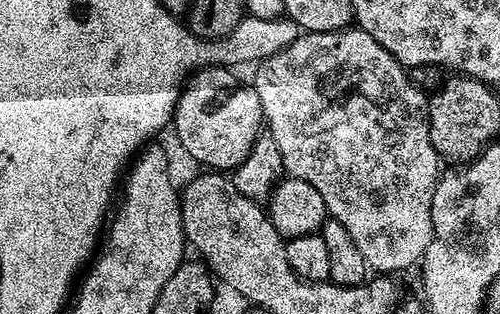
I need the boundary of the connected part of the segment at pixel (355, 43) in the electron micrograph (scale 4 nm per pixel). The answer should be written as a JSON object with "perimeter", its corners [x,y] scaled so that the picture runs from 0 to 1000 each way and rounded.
{"perimeter":[[[718,89],[644,102],[642,108],[602,105],[600,118],[590,121],[572,159],[528,188],[510,213],[510,223],[508,283],[532,379],[534,424],[548,433],[548,459],[556,459],[556,484],[564,484],[570,557],[578,567],[612,573],[612,586],[628,586],[628,599],[636,599],[636,611],[644,611],[644,637],[652,650],[658,685],[670,707],[684,713],[684,726],[692,726],[692,739],[700,739],[700,764],[708,764],[716,803],[724,803],[728,834],[746,863],[792,866],[784,860],[816,860],[824,844],[826,857],[846,825],[864,761],[860,650],[864,646],[864,615],[884,554],[884,538],[880,541],[884,506],[872,487],[868,459],[860,446],[858,315],[852,299],[848,312],[846,293],[816,252],[818,226],[800,207],[800,194],[786,172],[772,166],[772,153],[764,153],[764,140],[756,140],[756,127],[748,127],[748,115],[740,115]]]}

